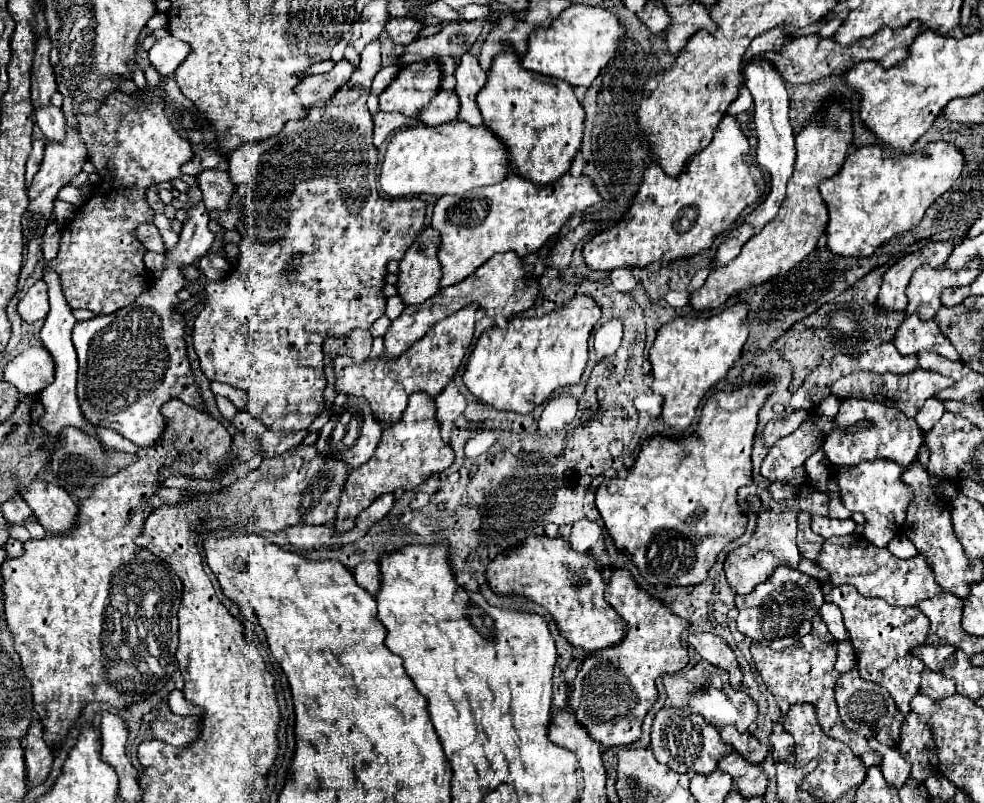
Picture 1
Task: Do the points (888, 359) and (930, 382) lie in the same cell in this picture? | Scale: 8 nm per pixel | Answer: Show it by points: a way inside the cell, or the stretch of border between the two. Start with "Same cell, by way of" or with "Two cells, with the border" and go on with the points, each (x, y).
Two cells, with the border (862, 369), (871, 372), (876, 372), (877, 374), (895, 373), (899, 376), (907, 375), (908, 373), (916, 372), (920, 369)

